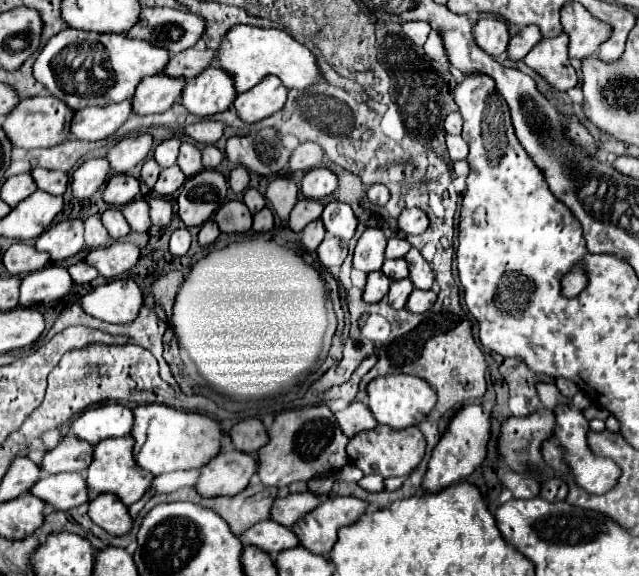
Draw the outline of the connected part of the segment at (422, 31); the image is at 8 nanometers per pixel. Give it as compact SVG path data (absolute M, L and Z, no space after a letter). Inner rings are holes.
M403 22L403 32L417 44L417 46L423 46L429 32L431 32L431 26L427 22Z

